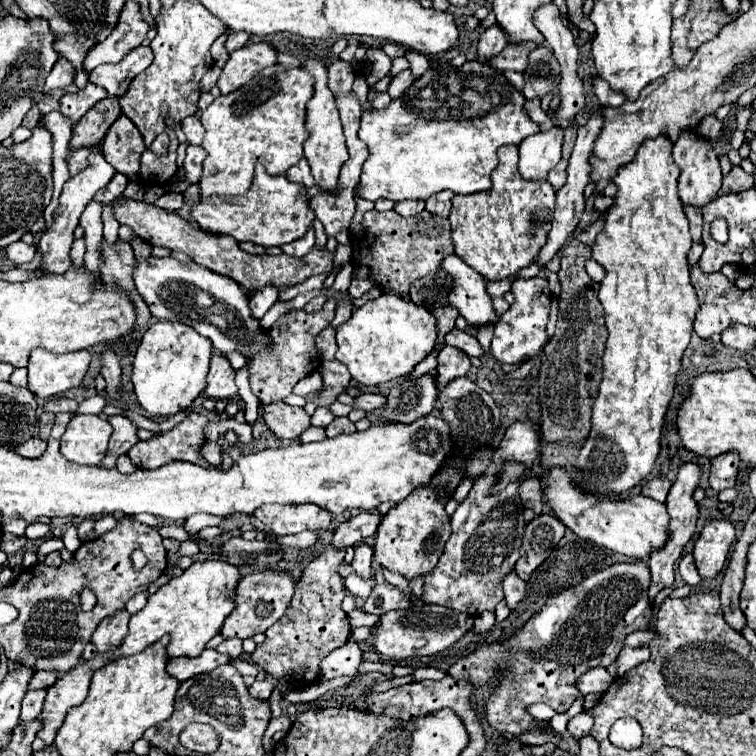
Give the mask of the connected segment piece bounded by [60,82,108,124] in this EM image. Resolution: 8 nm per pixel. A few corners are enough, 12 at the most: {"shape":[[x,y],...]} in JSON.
{"shape":[[86,84],[60,98],[60,112],[76,124],[106,90]]}

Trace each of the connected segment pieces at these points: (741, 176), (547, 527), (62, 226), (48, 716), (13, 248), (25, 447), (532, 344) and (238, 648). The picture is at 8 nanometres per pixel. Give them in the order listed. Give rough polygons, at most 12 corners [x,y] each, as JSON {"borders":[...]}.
{"borders":[[[734,166],[724,176],[720,194],[742,192],[754,178]],[[552,514],[526,524],[520,560],[522,580],[548,558],[564,536],[564,524]],[[90,146],[88,166],[60,194],[54,224],[44,230],[40,266],[48,274],[70,268],[70,246],[84,206],[114,176]],[[96,654],[48,688],[36,736],[54,744],[66,712],[86,700],[94,670],[114,656]],[[22,240],[6,248],[10,266],[30,262],[36,254],[34,246]],[[40,438],[16,446],[16,452],[26,458],[40,456],[46,442]],[[542,276],[512,282],[492,354],[520,364],[546,344],[552,292]],[[226,638],[216,650],[238,658],[242,640]]]}

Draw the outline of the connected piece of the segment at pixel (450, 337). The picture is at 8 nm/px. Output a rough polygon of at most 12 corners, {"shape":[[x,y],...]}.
{"shape":[[450,330],[444,340],[468,356],[482,358],[480,342],[476,336]]}

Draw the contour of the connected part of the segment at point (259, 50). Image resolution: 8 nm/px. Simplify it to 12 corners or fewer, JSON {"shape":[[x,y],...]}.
{"shape":[[266,42],[230,54],[218,88],[230,94],[278,62]]}

